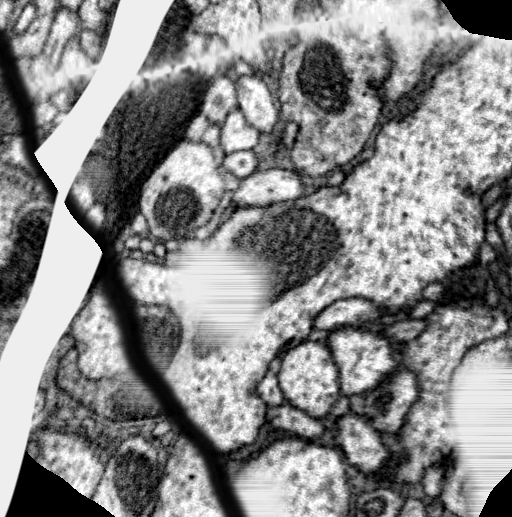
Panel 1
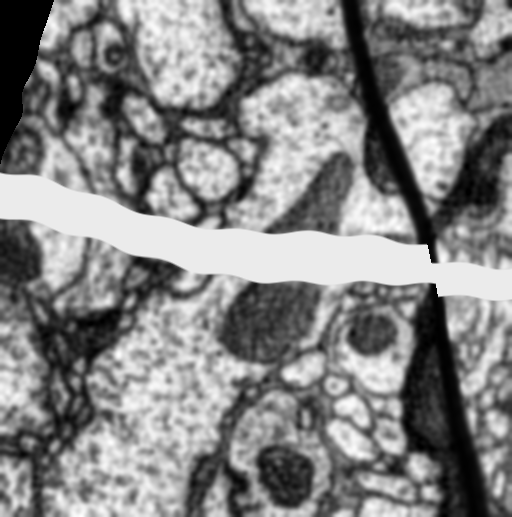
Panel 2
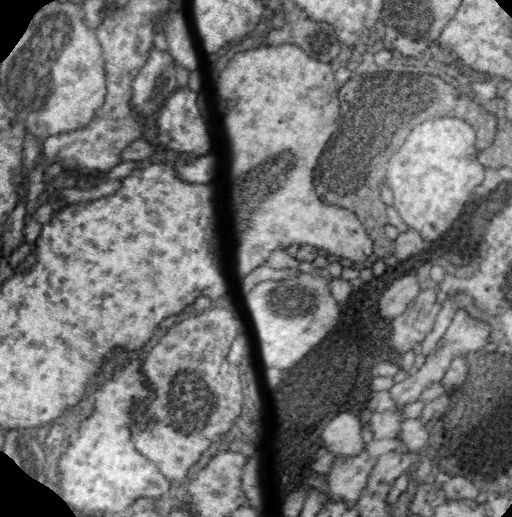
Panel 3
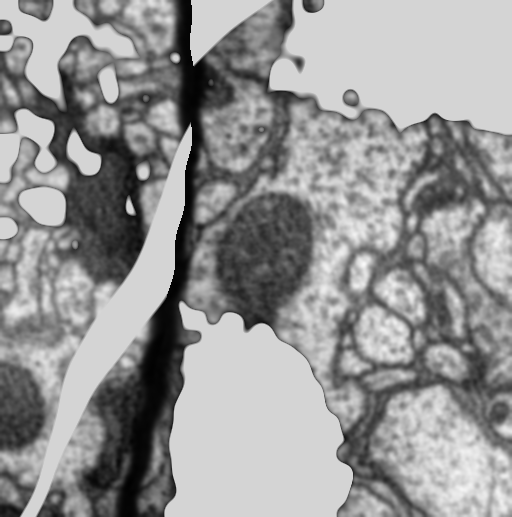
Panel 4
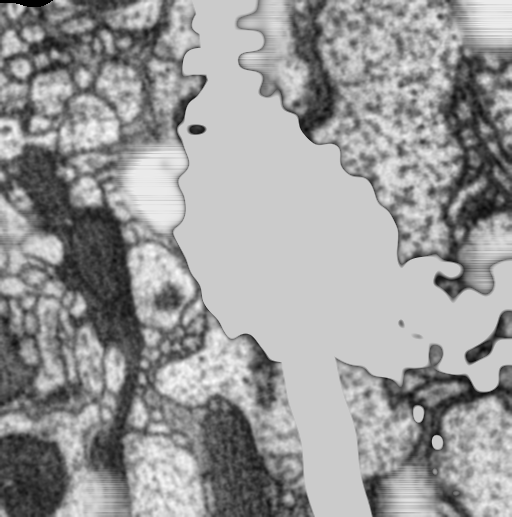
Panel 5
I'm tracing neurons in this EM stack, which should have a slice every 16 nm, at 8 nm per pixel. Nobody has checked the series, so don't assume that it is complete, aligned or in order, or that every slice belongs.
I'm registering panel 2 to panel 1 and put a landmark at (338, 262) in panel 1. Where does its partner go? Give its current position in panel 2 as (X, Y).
(216, 323)

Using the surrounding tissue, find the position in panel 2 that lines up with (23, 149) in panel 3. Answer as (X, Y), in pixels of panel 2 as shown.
(35, 317)

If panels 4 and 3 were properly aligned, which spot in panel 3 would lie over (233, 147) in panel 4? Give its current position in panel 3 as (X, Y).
(212, 333)

